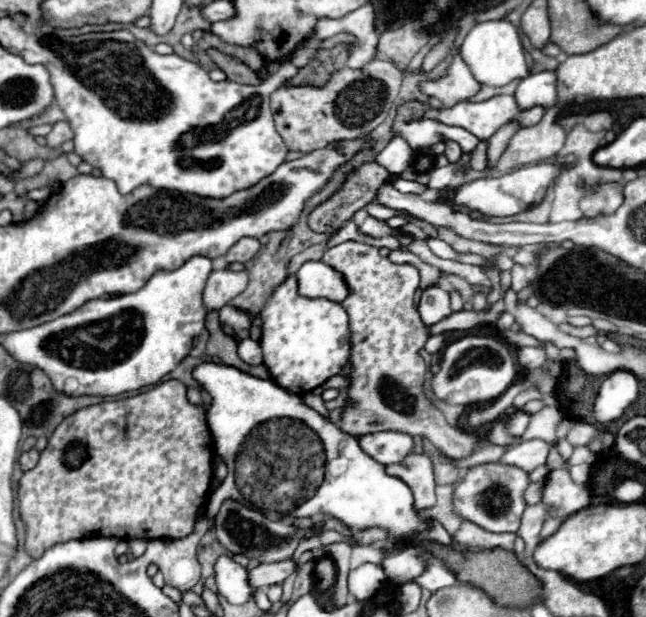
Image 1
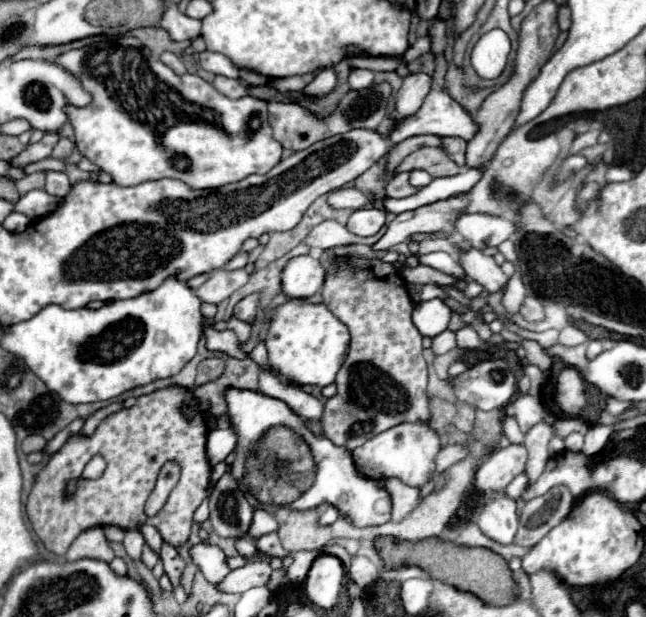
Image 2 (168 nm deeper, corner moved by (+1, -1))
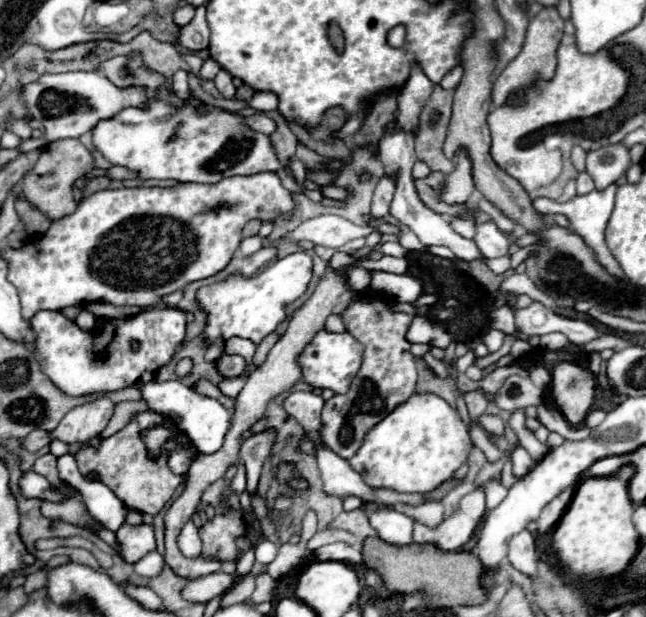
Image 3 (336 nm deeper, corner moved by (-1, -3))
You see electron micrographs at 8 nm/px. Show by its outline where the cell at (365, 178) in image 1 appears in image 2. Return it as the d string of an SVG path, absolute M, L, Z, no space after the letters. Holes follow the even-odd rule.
M401 172L401 174L395 174L393 180L389 180L385 194L391 196L391 198L405 198L405 196L415 194L417 190L419 188L409 184L409 172Z

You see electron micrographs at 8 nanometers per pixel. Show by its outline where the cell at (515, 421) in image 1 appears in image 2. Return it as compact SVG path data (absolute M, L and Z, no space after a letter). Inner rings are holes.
M523 394L517 396L507 408L505 408L507 416L513 416L517 420L517 424L521 426L523 432L527 432L531 426L535 426L537 422L541 422L543 418L543 406L539 402L539 398Z

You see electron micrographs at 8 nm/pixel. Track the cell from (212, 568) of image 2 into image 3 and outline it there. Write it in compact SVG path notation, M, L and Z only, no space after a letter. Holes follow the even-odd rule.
M189 520L181 534L179 534L179 550L187 556L187 558L199 558L201 552L203 552L203 542L201 542L201 536L199 536L199 530L197 526L193 524L193 520Z

